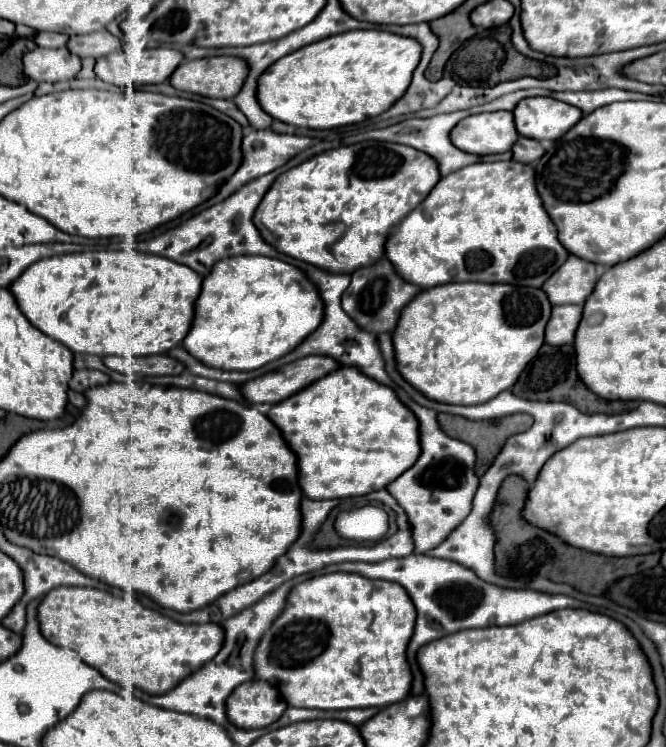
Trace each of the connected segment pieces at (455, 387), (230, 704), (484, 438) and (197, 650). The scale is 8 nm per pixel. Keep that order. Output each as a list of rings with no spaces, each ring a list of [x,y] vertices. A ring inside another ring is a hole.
[[[453,282],[421,290],[407,308],[403,308],[397,328],[391,334],[397,372],[419,390],[425,398],[471,406],[495,398],[499,392],[509,390],[523,368],[537,356],[543,346],[543,330],[551,316],[551,304],[541,288],[519,288],[509,284],[485,284],[485,282]],[[511,302],[511,314],[505,314],[505,306]]]
[[[249,680],[237,686],[225,704],[229,722],[245,730],[273,724],[279,720],[285,708],[287,704],[283,704],[279,690],[263,680]]]
[[[439,414],[437,422],[439,422],[441,430],[445,430],[447,436],[459,438],[477,450],[475,472],[477,472],[477,476],[481,476],[491,466],[493,456],[499,454],[505,440],[513,434],[525,432],[533,424],[533,418],[529,414],[513,414],[513,416],[505,416],[501,420],[471,422],[467,418]]]
[[[61,586],[43,596],[37,608],[43,638],[71,648],[83,662],[119,686],[133,686],[149,694],[163,694],[181,678],[199,670],[223,646],[219,624],[179,624],[141,606],[129,592],[113,596],[95,588]]]

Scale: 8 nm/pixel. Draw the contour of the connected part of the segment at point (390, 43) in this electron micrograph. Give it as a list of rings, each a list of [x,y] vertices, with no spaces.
[[[353,30],[323,38],[309,46],[299,48],[271,64],[257,80],[257,102],[273,120],[293,124],[299,128],[329,130],[347,124],[357,124],[365,118],[377,116],[391,108],[399,94],[403,94],[411,84],[411,72],[421,60],[421,48],[417,40],[407,36],[379,32],[379,30]]]

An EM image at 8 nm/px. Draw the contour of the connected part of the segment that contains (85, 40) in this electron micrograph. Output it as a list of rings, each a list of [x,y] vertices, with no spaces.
[[[99,30],[85,36],[71,36],[67,40],[67,48],[71,54],[77,54],[79,58],[87,58],[87,56],[99,58],[117,52],[121,48],[121,40],[109,34],[107,30]]]

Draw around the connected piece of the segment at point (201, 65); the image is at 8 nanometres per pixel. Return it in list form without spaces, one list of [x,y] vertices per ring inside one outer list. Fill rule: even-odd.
[[[215,56],[205,60],[191,60],[181,64],[169,84],[177,90],[201,94],[209,98],[233,98],[243,86],[247,76],[247,64],[231,56]]]

